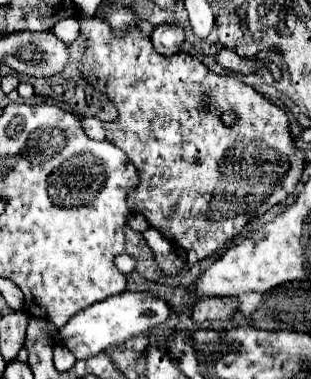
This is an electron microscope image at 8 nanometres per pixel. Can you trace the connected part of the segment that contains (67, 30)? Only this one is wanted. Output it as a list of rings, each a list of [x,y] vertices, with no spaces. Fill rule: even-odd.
[[[75,19],[59,21],[51,31],[55,33],[55,37],[59,41],[63,41],[65,45],[71,45],[77,39],[77,35],[79,35],[79,21],[75,21]]]

